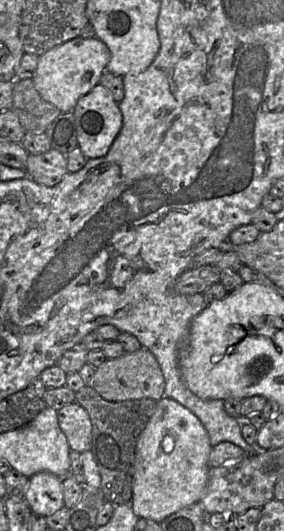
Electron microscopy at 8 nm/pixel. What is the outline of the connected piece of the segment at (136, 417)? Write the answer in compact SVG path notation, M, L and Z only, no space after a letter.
M85 386L75 394L75 402L88 413L91 424L91 452L101 477L100 488L105 500L114 506L132 497L136 446L142 431L156 411L157 400L137 399L119 402L104 400L94 388Z

